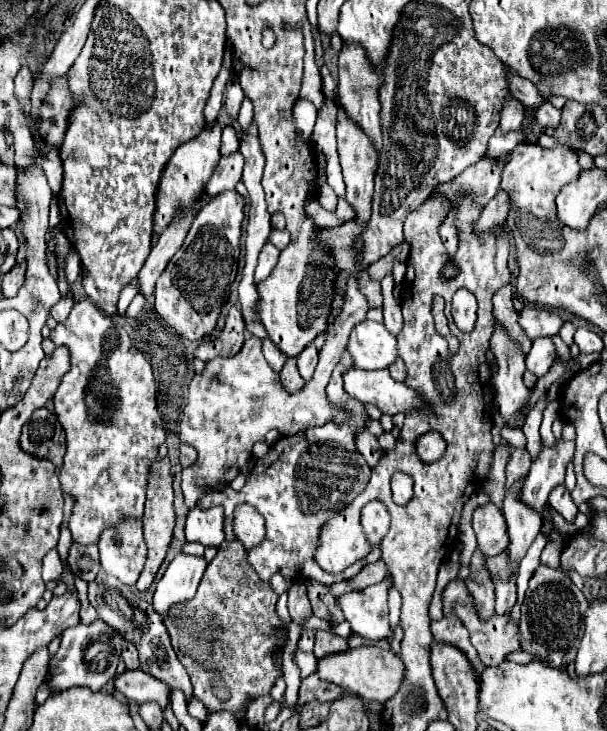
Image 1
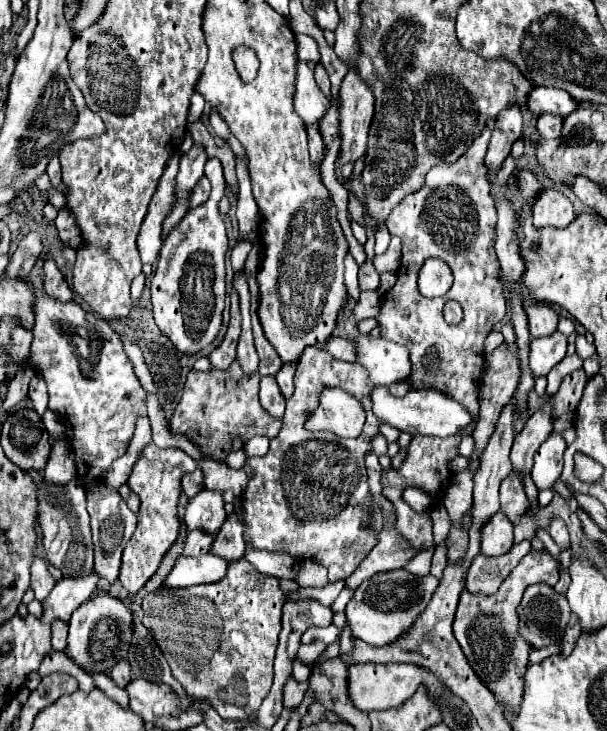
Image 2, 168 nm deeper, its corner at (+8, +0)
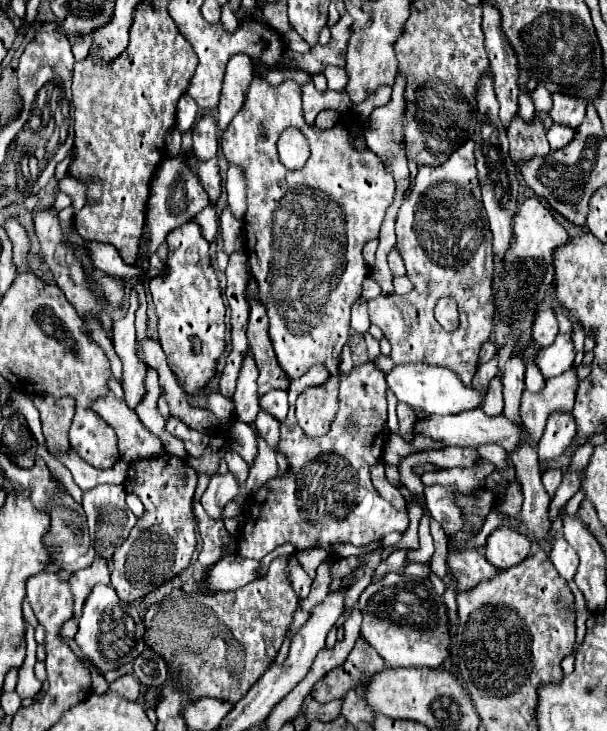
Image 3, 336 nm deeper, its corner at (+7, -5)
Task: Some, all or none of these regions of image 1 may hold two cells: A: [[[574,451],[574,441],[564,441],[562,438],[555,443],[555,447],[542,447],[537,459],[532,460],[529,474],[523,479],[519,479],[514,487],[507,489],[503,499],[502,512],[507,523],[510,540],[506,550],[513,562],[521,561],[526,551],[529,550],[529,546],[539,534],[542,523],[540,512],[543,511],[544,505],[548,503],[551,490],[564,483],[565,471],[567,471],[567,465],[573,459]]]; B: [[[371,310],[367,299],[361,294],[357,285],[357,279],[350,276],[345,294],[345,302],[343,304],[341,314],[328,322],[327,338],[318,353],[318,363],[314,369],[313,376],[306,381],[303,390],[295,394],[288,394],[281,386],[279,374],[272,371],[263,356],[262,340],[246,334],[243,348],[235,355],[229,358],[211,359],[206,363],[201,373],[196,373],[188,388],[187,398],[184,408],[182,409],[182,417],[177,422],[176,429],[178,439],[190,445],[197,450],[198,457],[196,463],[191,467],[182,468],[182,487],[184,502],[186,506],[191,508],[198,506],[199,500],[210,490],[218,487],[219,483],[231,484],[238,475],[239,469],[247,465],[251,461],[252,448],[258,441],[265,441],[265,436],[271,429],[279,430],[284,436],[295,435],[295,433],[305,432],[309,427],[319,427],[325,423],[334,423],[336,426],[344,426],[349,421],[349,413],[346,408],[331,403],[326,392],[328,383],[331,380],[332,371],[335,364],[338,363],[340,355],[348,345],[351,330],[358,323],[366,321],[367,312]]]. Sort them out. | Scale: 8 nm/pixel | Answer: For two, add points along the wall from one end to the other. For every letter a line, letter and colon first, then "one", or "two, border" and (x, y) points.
A: two, border (526, 477), (519, 488), (520, 498), (528, 506), (539, 512)
B: one

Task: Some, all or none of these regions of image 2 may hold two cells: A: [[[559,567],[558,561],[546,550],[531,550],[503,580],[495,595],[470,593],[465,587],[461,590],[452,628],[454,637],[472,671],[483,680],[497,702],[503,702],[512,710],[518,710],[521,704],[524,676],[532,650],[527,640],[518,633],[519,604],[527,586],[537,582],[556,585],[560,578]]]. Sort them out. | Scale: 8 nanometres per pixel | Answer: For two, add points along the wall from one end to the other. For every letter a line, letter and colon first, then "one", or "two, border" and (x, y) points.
A: one

